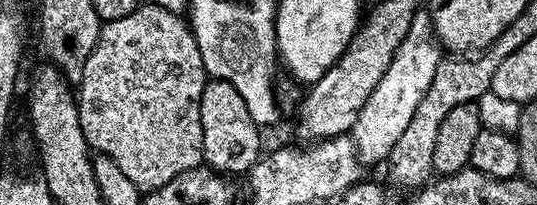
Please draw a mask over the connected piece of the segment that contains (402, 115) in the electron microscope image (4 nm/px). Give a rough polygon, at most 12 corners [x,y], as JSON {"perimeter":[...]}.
{"perimeter":[[414,22],[351,136],[363,164],[388,160],[443,48]]}

